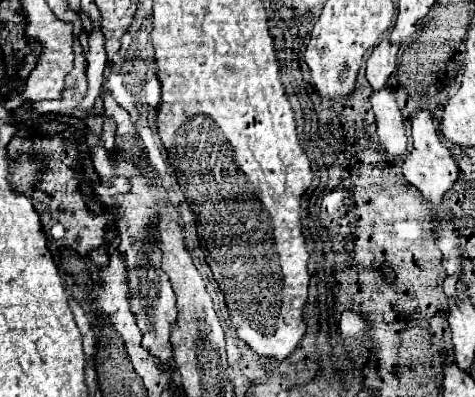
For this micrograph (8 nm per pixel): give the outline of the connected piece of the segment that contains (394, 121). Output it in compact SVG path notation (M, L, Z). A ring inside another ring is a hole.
M389 88L371 94L371 104L377 120L377 134L381 144L391 156L407 152L407 136L401 110L395 102L395 94Z

